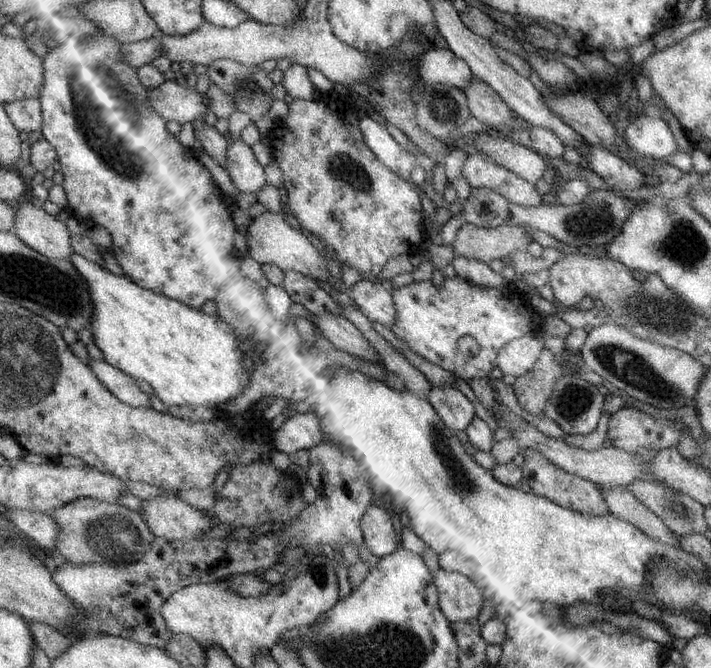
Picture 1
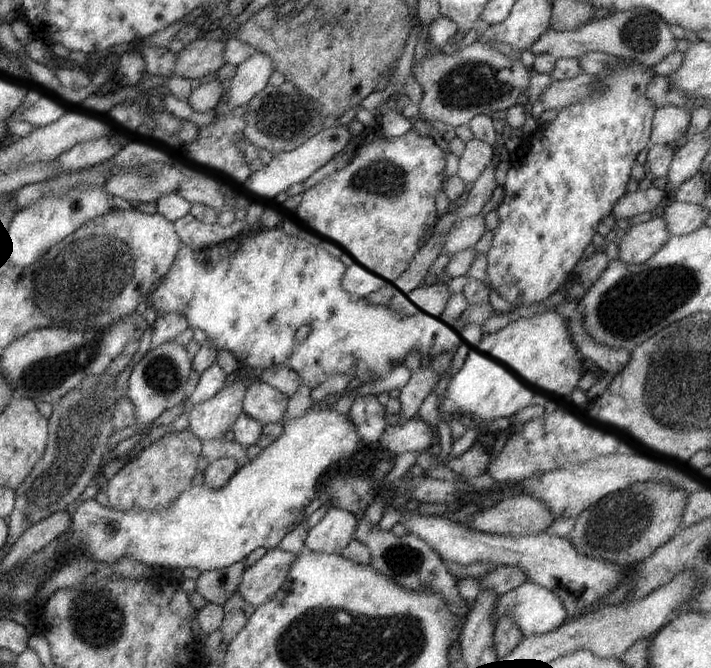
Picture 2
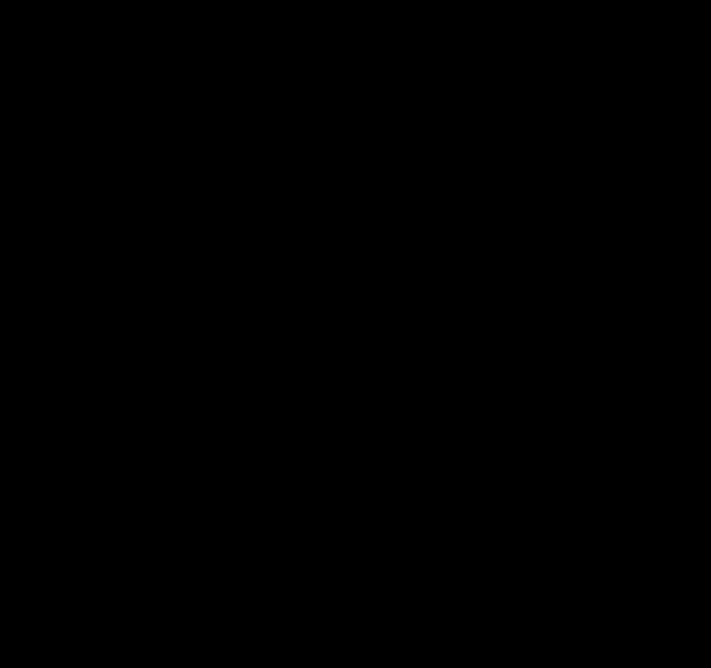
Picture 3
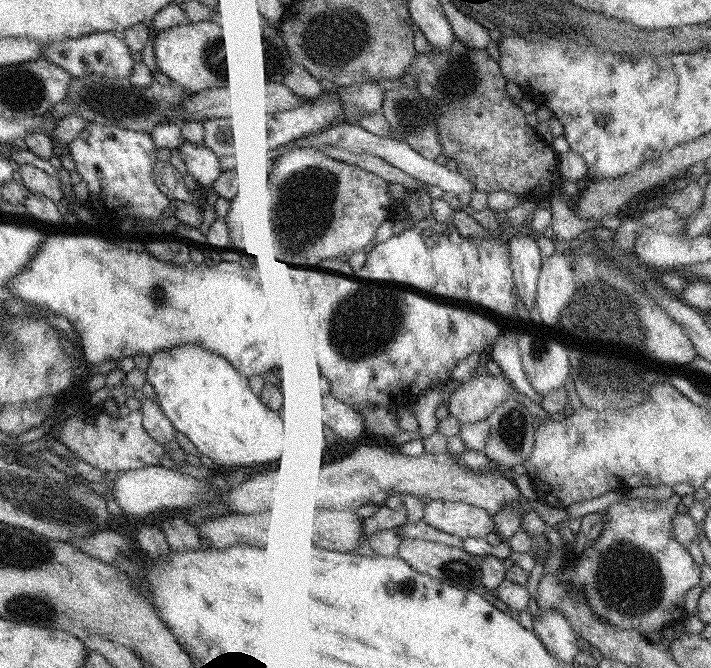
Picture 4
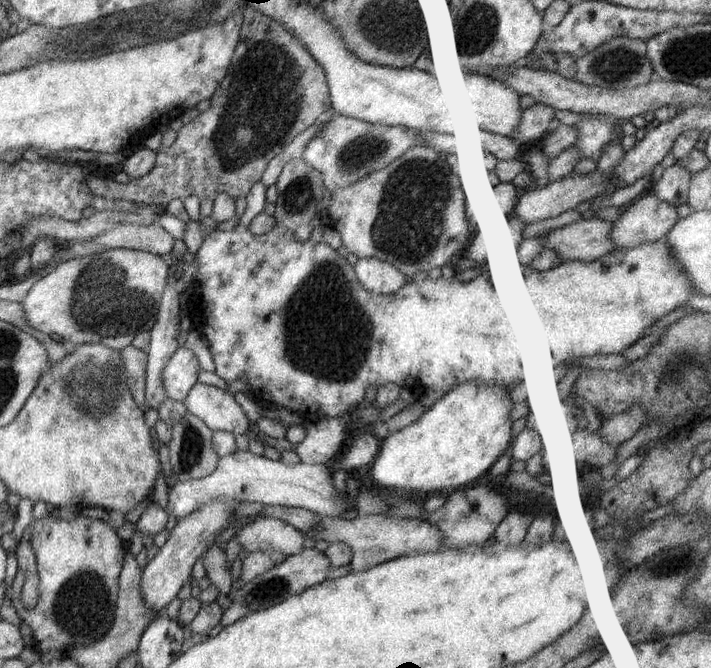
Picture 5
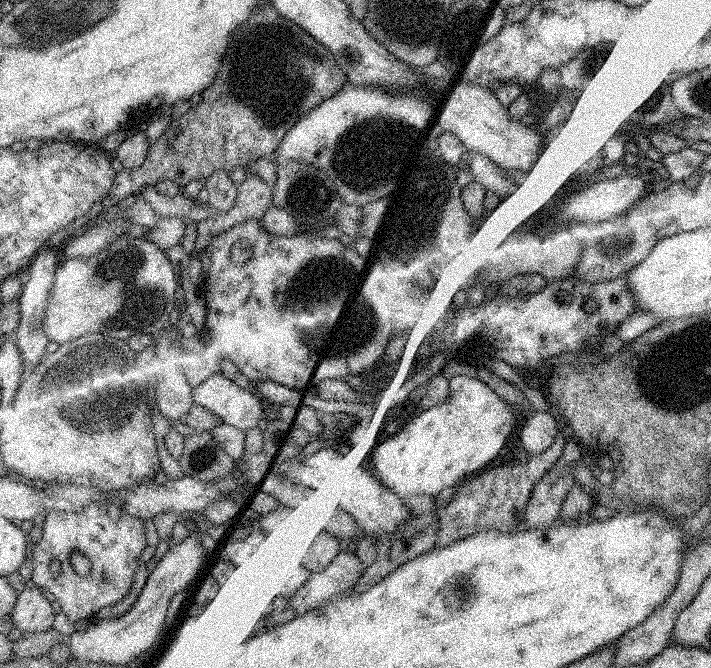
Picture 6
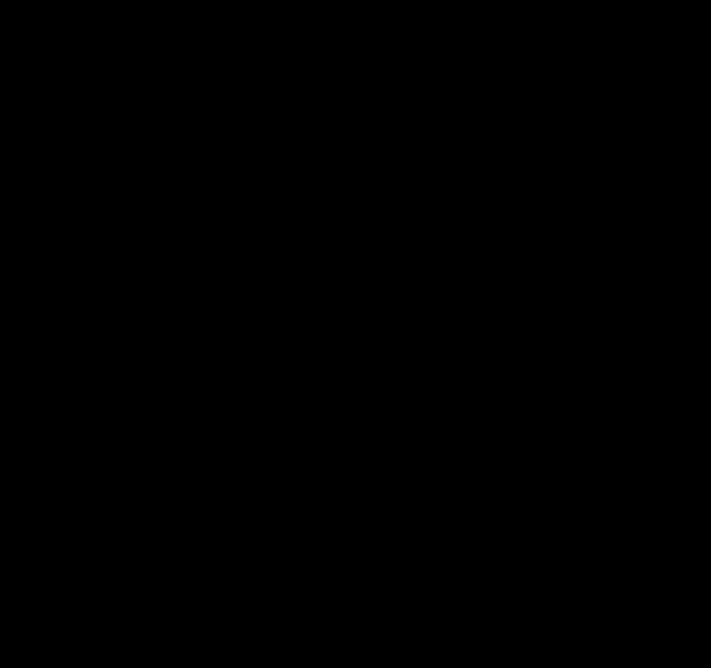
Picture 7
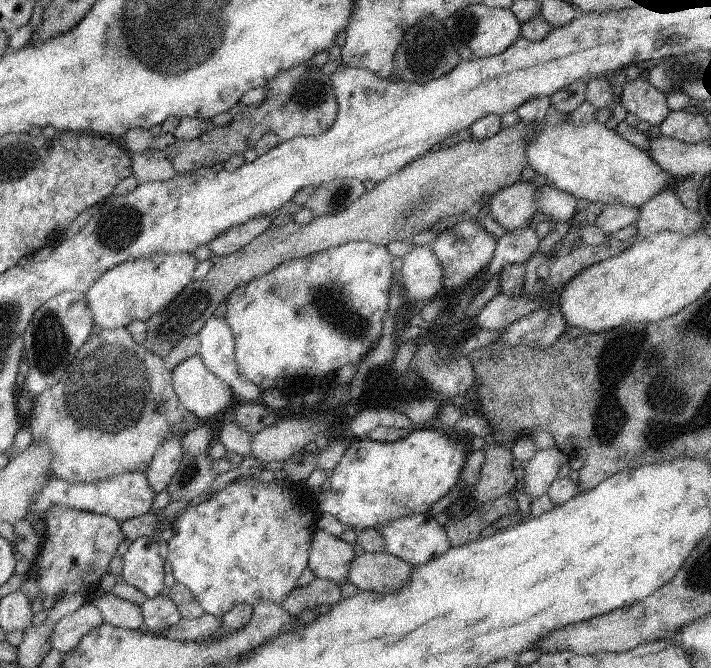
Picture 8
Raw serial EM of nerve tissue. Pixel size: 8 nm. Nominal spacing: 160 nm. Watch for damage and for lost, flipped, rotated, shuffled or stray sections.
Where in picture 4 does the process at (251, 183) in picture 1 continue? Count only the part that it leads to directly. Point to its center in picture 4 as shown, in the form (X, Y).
(202, 164)

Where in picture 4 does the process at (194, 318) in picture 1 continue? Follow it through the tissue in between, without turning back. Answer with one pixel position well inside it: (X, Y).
(213, 406)

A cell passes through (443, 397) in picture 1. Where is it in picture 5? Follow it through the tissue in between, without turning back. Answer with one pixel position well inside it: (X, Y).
(218, 410)

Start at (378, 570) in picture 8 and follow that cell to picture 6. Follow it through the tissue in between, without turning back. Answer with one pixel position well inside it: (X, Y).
(346, 569)

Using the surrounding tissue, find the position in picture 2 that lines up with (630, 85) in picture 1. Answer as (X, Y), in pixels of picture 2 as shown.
(76, 87)

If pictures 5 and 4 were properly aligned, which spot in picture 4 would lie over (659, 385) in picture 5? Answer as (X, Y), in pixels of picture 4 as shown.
(64, 389)

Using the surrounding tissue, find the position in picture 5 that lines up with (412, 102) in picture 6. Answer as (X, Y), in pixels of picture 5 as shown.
(397, 106)

